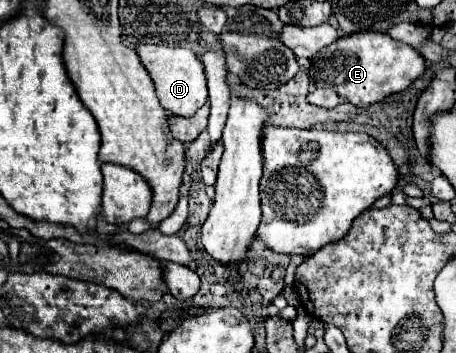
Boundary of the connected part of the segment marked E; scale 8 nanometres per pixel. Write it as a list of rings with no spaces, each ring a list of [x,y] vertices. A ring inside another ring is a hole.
[[[356,32],[332,42],[312,58],[312,78],[320,88],[332,88],[340,98],[358,108],[380,102],[388,94],[406,90],[420,74],[426,72],[426,60],[408,44],[402,44],[380,32]]]

